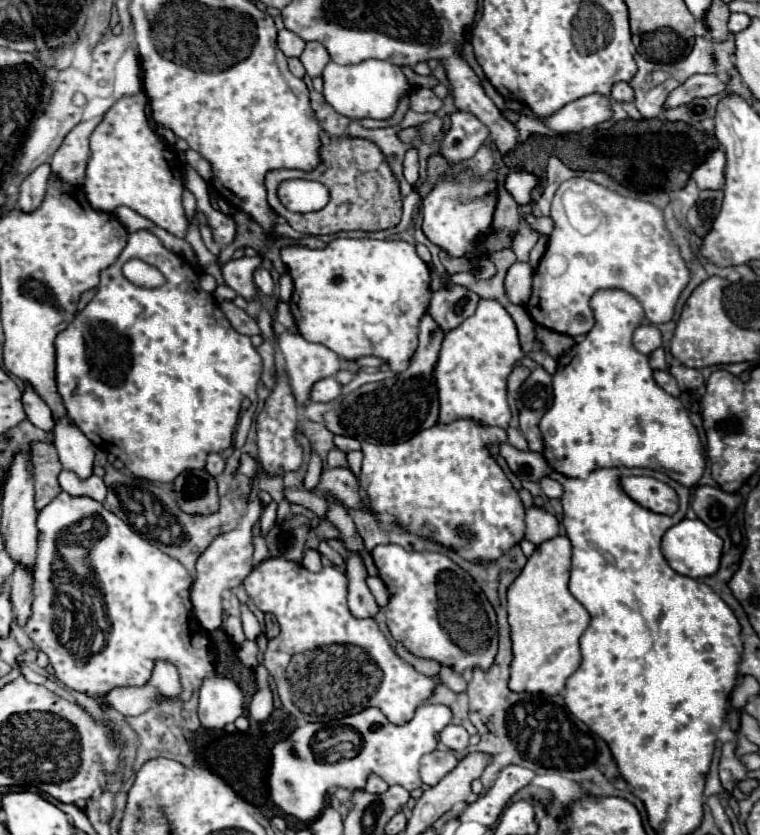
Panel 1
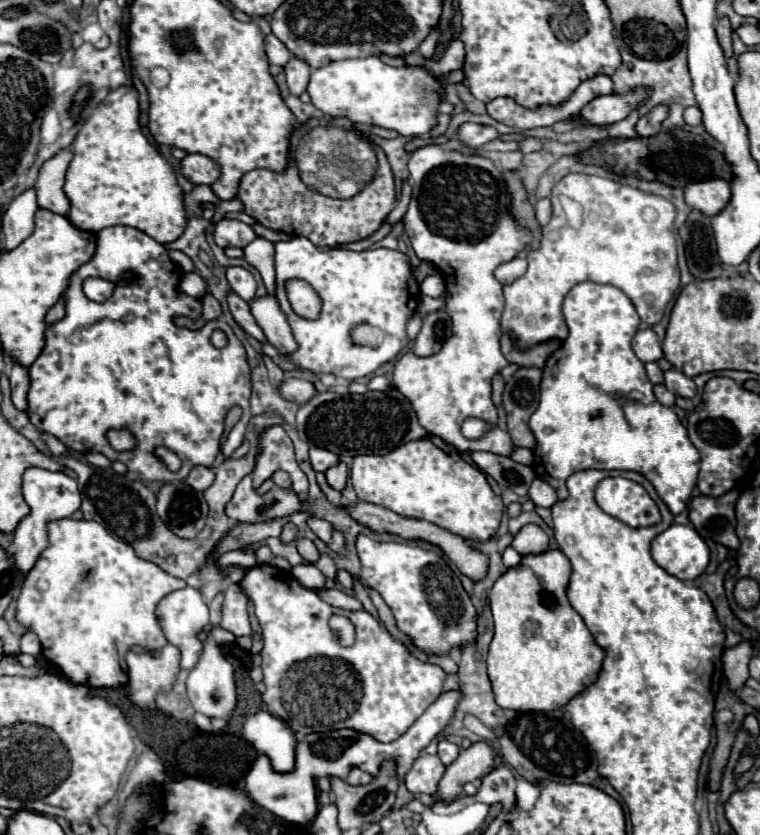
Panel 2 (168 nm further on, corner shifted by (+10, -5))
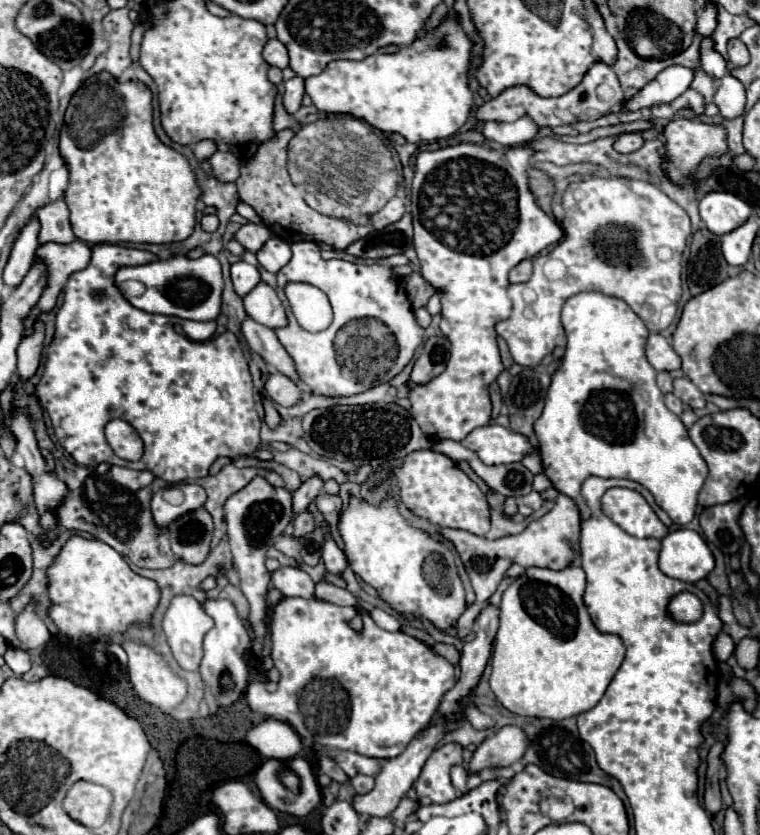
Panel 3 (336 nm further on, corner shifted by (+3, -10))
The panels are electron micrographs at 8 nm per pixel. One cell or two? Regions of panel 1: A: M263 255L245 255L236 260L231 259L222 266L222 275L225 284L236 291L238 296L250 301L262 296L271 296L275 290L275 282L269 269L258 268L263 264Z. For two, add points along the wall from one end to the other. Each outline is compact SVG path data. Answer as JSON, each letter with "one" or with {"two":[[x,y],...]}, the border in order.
{"A":{"two":[[257,267],[252,272],[252,282],[258,294]]}}

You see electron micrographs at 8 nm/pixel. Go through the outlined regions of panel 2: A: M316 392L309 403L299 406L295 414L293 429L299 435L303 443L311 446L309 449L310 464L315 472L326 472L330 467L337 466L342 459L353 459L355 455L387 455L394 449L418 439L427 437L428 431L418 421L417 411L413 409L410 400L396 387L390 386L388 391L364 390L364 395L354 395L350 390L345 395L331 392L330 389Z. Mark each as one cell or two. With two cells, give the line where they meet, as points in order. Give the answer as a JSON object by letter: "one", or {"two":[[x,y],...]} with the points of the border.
{"A":{"two":[[311,446],[321,446],[331,450],[339,457]]}}

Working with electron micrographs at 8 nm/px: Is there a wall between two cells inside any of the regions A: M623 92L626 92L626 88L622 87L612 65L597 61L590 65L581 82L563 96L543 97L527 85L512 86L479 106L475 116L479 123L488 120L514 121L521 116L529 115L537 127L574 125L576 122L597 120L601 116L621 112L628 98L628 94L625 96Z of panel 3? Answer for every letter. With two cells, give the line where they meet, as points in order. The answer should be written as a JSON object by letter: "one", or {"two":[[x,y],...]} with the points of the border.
{"A":"one"}

